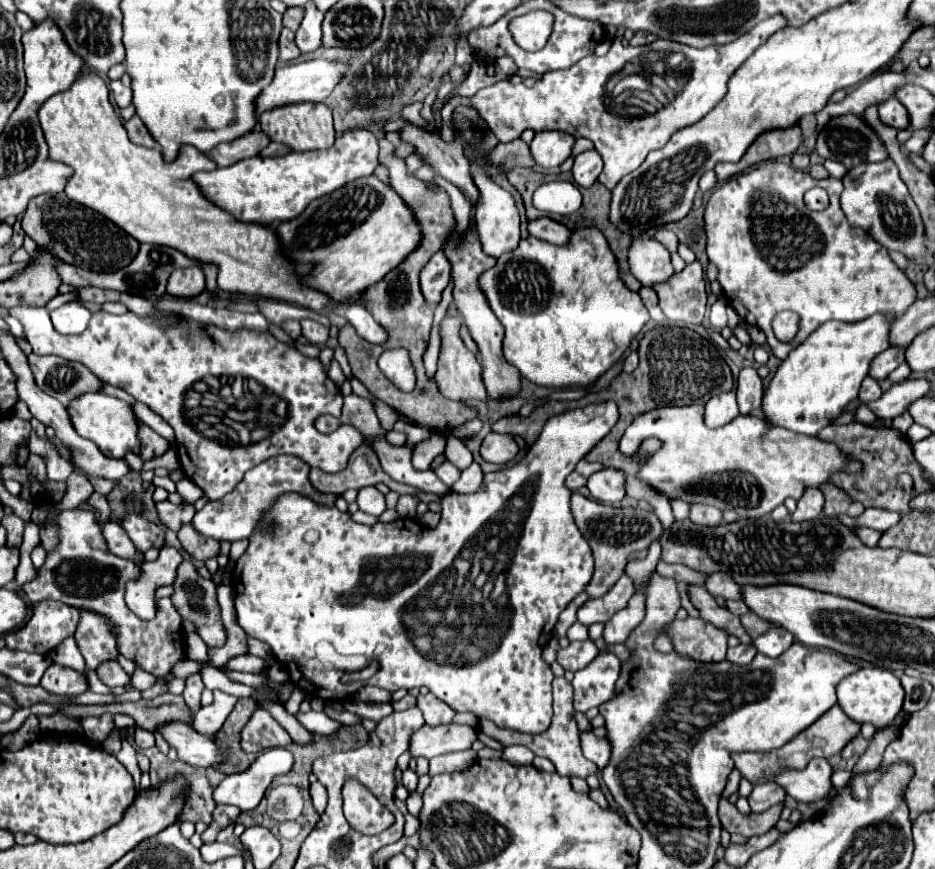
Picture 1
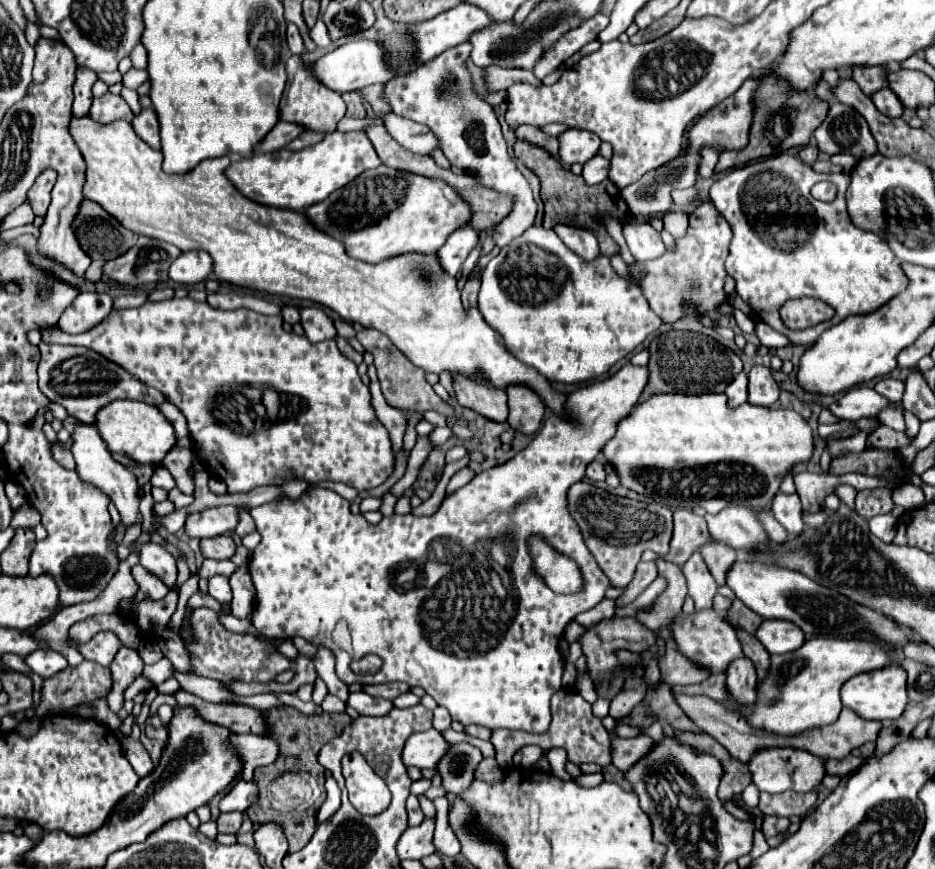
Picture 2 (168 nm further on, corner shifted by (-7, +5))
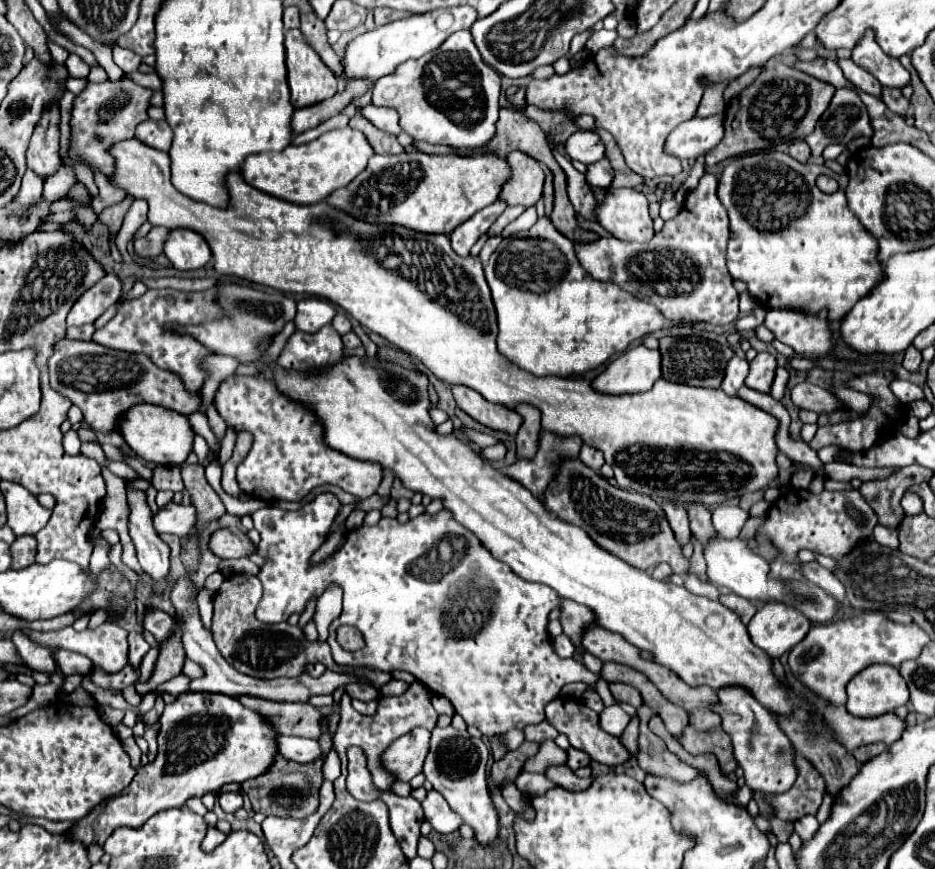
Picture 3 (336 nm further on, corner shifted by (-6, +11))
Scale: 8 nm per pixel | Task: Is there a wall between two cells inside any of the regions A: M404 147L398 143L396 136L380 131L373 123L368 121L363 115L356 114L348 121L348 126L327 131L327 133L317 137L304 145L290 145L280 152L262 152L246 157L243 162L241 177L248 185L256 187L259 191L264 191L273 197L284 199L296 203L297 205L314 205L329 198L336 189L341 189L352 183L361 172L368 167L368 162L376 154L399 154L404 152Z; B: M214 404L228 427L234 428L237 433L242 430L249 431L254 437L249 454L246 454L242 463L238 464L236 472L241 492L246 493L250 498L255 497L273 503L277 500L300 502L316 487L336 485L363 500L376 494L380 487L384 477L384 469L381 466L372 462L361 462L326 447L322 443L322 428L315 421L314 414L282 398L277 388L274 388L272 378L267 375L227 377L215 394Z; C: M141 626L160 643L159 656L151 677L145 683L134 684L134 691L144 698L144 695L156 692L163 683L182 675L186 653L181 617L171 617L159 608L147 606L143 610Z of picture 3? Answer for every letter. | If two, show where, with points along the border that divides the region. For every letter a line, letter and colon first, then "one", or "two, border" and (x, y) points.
A: two, border (348, 126), (358, 130), (376, 153)
B: one
C: two, border (174, 617), (169, 634), (160, 644)

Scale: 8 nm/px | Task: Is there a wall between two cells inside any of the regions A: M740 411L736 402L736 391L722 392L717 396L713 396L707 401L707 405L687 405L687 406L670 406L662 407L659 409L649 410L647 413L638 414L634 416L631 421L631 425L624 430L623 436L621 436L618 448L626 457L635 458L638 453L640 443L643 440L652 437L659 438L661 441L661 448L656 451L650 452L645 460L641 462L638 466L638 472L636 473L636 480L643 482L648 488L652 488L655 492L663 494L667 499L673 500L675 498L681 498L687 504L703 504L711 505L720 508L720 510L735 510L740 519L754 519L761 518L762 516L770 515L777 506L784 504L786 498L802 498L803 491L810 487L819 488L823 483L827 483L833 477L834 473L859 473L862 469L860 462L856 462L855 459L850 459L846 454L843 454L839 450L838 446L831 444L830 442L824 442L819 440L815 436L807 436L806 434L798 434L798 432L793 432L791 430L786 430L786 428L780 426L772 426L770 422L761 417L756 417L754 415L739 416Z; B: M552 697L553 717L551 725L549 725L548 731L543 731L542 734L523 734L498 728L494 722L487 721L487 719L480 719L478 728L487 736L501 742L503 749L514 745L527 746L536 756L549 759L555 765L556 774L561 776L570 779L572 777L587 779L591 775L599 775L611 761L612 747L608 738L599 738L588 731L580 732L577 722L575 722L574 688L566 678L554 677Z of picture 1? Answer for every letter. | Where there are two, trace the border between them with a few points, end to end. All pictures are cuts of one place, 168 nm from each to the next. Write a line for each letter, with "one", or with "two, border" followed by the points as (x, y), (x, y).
A: two, border (704, 405), (703, 421), (709, 427), (719, 427), (735, 416), (738, 416)
B: two, border (582, 733), (579, 736), (582, 754), (597, 767), (599, 772)

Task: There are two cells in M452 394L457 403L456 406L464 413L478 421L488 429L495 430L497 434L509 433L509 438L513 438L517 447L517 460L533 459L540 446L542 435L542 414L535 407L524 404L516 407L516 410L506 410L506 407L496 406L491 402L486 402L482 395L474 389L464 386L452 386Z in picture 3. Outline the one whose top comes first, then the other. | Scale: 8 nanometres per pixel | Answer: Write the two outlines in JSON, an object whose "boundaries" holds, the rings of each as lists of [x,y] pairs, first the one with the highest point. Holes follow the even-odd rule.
{"boundaries":[[[[452,386],[452,391],[458,409],[488,429],[495,430],[497,434],[503,431],[512,438],[521,428],[523,418],[516,410],[506,410],[506,407],[486,402],[482,395],[469,387]]],[[[524,404],[516,407],[523,423],[516,436],[512,437],[517,447],[517,460],[533,459],[540,446],[542,414],[535,407]]]]}

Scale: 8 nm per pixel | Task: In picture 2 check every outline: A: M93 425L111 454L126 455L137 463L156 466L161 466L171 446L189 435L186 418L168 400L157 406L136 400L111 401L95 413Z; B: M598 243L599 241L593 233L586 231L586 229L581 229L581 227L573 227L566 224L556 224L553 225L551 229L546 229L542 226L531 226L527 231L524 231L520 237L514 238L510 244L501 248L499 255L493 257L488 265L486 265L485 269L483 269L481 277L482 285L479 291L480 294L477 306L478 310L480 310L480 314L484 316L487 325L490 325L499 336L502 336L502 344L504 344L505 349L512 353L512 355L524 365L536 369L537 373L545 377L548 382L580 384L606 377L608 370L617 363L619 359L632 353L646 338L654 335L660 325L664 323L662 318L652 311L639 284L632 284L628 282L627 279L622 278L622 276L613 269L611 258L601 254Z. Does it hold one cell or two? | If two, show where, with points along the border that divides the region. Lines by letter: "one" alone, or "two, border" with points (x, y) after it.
A: two, border (157, 405), (159, 412), (172, 426), (176, 442)
B: two, border (552, 228), (553, 232), (567, 246), (583, 258), (593, 259), (600, 254)

